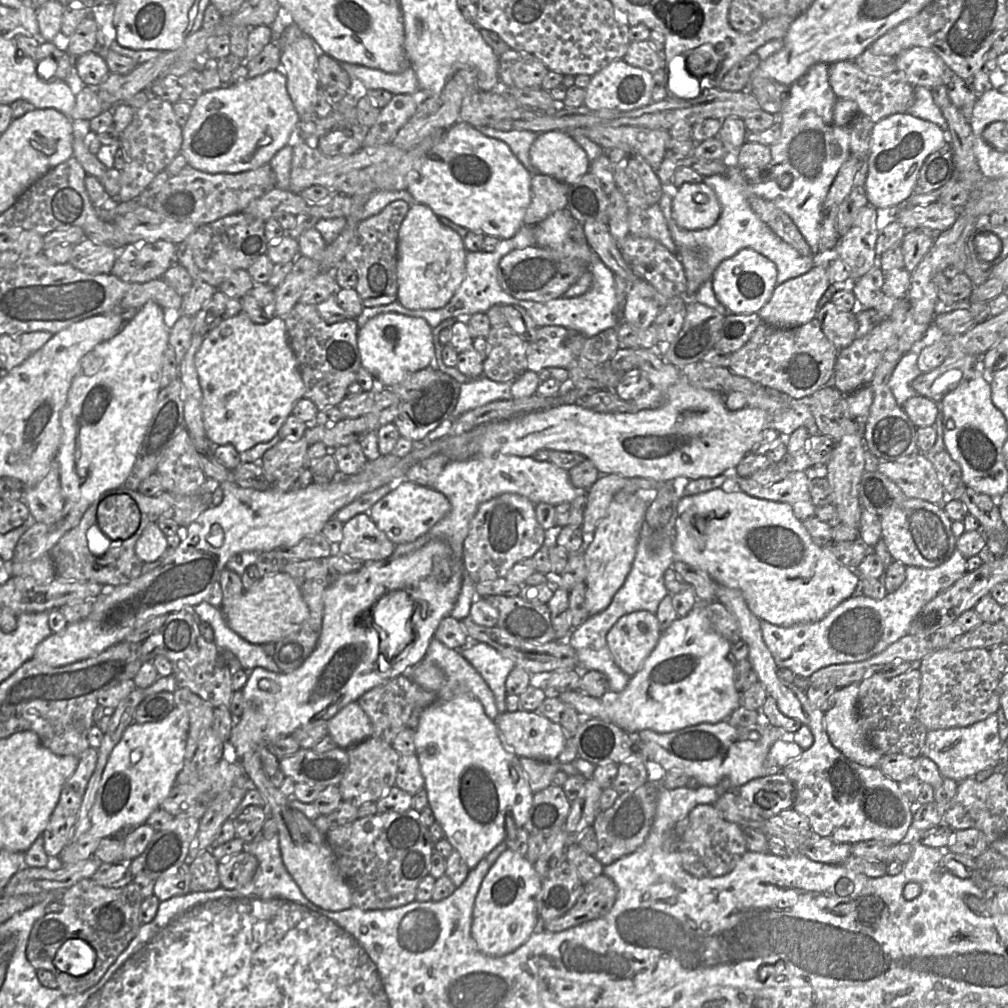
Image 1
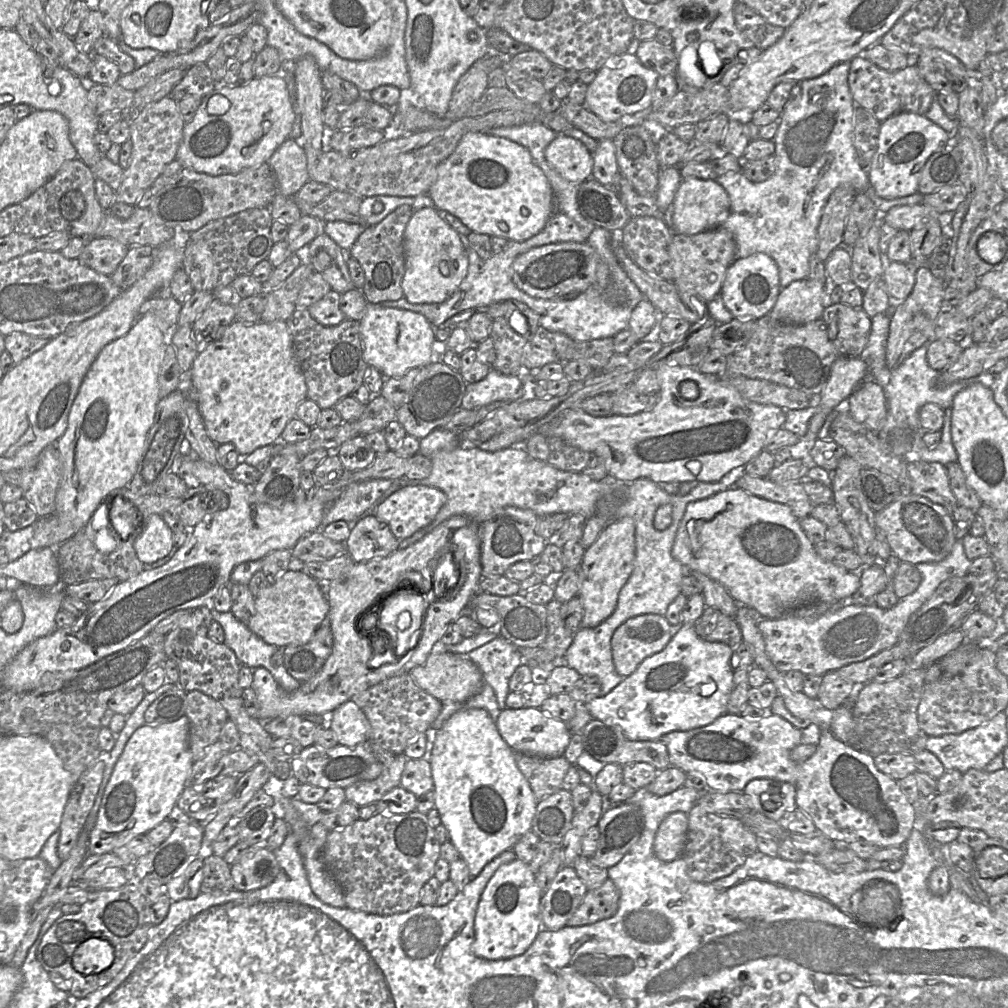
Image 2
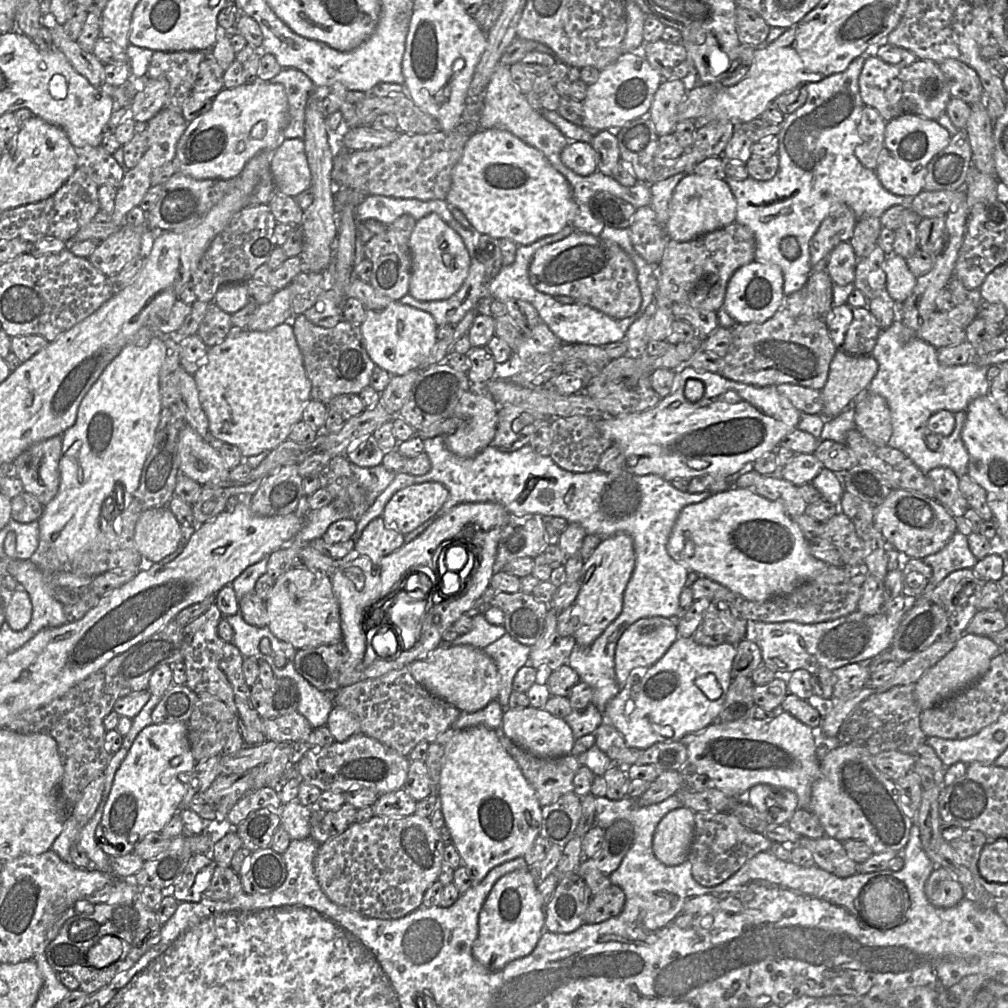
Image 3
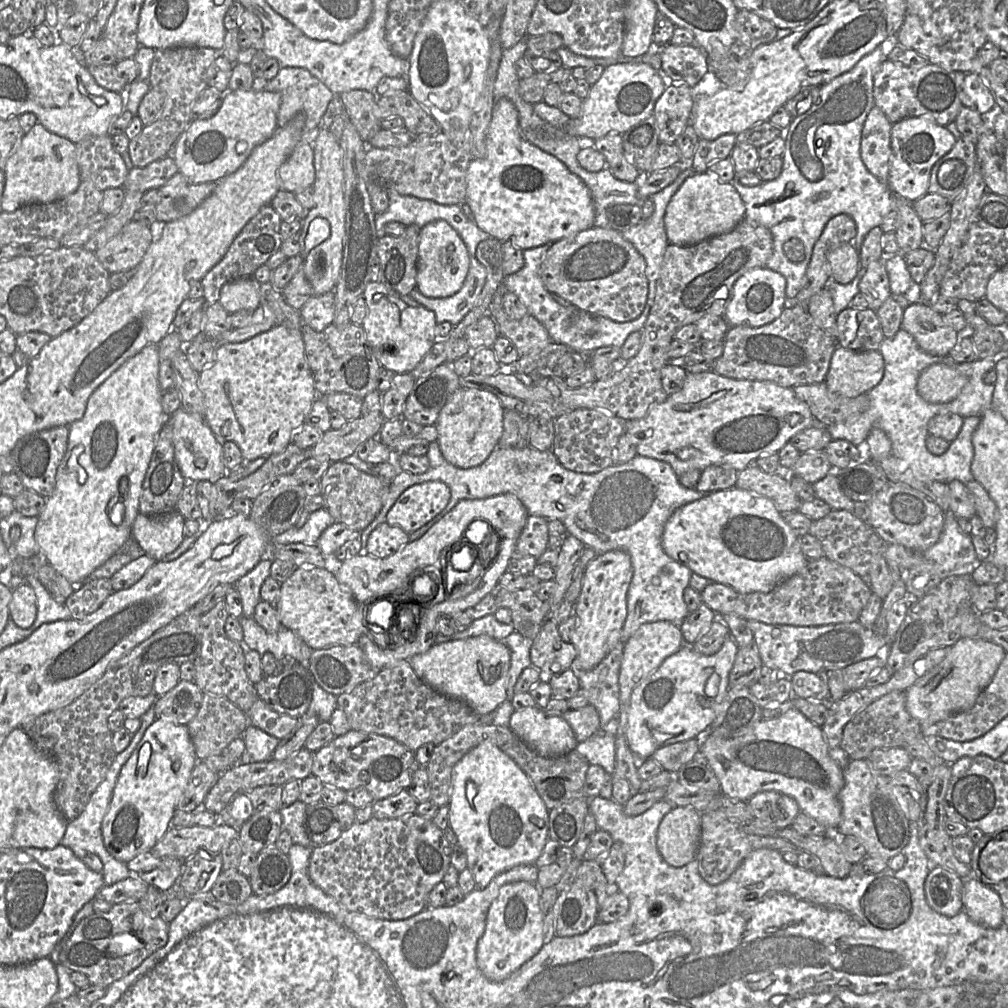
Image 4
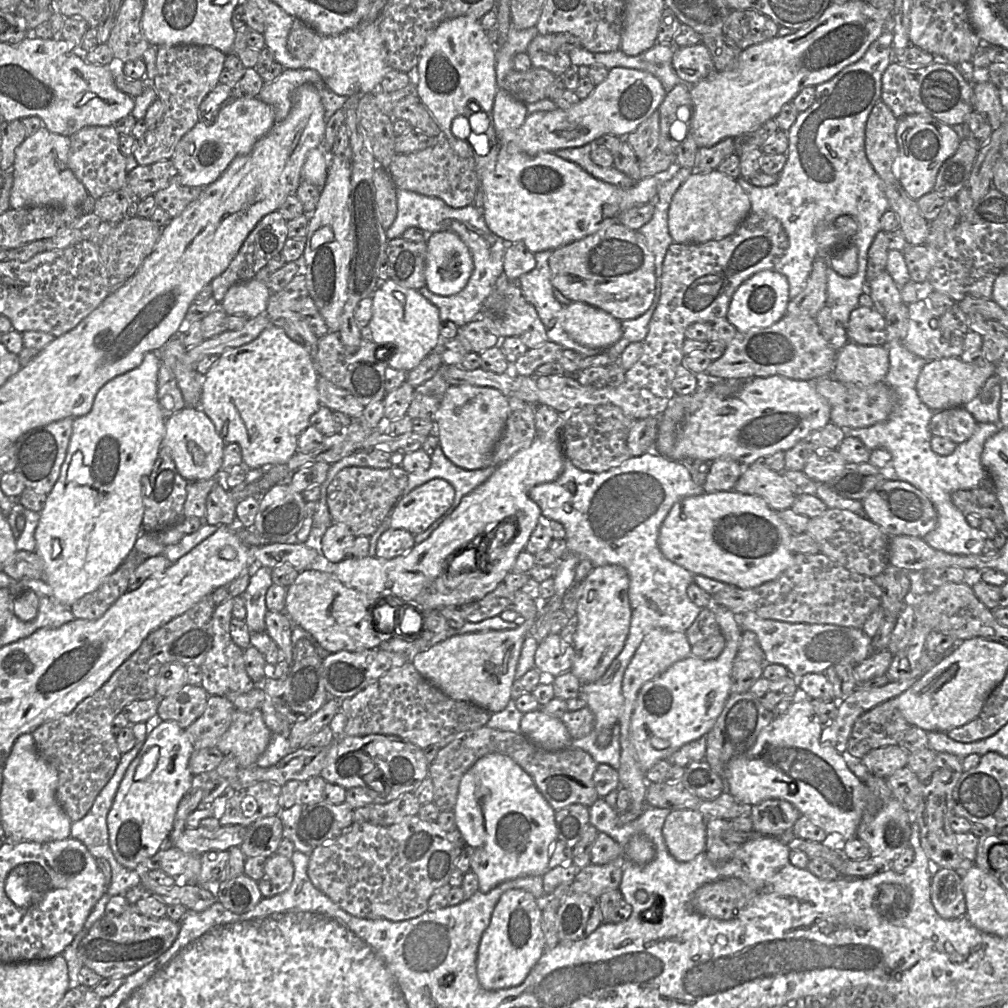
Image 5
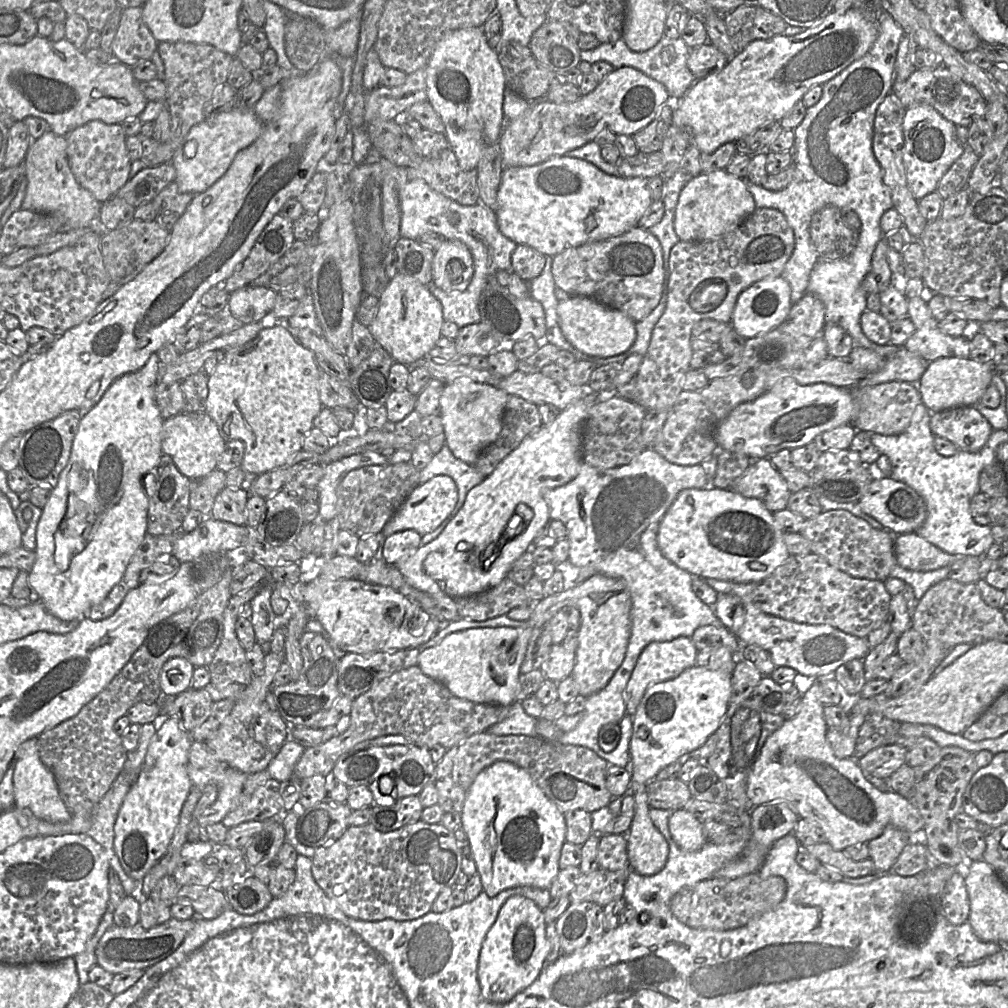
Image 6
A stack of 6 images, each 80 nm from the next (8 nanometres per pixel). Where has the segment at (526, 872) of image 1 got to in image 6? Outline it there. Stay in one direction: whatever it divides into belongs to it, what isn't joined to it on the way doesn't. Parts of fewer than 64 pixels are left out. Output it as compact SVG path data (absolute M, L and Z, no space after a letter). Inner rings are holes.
M521 895L509 897L482 945L478 980L483 997L504 1004L528 989L541 975L547 956L546 922L543 910Z

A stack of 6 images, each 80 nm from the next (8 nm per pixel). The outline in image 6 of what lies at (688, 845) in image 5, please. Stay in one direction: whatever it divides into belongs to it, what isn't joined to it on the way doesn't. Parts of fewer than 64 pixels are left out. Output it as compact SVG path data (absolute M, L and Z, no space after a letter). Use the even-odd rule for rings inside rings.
M686 810L671 811L668 827L673 841L683 851L697 851L706 843L703 823Z

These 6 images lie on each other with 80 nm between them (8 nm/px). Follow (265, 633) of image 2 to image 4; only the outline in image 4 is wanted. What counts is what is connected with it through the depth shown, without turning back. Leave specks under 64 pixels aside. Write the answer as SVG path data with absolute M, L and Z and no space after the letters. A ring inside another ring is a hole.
M297 568L281 584L280 597L275 605L280 622L299 636L312 649L357 645L367 632L367 606L356 601L343 587L331 569Z

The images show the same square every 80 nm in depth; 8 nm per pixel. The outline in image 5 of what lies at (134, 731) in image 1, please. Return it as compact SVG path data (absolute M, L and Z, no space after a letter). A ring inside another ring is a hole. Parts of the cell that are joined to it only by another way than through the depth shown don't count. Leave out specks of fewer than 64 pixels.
M162 721L148 735L139 753L127 768L107 817L109 842L117 860L128 869L139 869L140 864L155 855L169 841L178 805L192 785L193 773L189 761L195 748L186 729L176 721Z

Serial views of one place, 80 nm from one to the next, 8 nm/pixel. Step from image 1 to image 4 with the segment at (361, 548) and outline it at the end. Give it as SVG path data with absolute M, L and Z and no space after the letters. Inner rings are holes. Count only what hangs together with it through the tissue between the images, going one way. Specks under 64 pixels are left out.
M385 522L371 532L363 552L377 558L386 558L398 552L409 542L407 532Z

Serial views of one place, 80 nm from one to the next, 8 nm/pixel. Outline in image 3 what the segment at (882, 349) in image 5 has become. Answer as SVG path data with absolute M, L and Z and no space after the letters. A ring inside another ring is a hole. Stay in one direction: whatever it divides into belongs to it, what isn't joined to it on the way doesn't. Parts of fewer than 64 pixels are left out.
M837 350L822 388L825 420L840 414L859 393L867 389L878 371L877 360L870 355L855 356Z

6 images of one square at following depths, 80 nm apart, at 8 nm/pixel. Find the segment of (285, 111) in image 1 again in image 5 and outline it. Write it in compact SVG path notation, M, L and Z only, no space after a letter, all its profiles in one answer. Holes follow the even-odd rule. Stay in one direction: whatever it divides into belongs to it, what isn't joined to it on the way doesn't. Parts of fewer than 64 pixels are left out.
M258 97L236 98L220 111L213 123L199 120L182 137L170 158L178 170L179 181L188 187L205 188L212 184L237 156L248 154L274 124L272 107Z

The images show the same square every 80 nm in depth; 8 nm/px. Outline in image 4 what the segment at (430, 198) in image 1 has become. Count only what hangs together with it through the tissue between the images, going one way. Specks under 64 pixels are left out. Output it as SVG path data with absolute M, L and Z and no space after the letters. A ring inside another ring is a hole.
M508 98L495 100L486 133L486 156L471 161L466 182L465 204L469 206L475 224L492 237L502 242L511 242L521 250L554 243L594 227L594 207L588 187L559 159L523 137L518 111Z

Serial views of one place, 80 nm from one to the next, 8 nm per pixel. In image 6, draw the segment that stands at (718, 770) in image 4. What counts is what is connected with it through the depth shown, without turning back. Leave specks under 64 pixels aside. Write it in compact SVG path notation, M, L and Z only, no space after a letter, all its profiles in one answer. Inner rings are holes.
M819 681L802 696L799 712L766 740L760 756L753 764L747 779L747 796L753 806L769 802L786 802L801 818L816 823L824 832L826 842L835 850L844 850L856 843L868 843L882 834L888 825L893 825L910 835L910 841L923 835L924 821L915 804L890 791L881 792L873 786L853 758L835 756L826 740L828 726L824 719L824 704Z

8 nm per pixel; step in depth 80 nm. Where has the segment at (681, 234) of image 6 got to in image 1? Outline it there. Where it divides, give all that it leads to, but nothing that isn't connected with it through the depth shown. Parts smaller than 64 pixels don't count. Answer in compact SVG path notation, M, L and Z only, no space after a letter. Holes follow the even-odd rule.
M703 181L685 182L672 191L672 218L686 230L713 226L721 213L715 192Z

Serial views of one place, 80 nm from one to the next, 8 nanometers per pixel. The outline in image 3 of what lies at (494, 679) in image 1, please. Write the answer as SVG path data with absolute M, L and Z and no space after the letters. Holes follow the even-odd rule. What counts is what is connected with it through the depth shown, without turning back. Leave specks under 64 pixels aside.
M509 634L486 646L483 651L495 662L499 673L498 702L503 708L509 707L512 684L518 670L530 664L531 647L514 640Z

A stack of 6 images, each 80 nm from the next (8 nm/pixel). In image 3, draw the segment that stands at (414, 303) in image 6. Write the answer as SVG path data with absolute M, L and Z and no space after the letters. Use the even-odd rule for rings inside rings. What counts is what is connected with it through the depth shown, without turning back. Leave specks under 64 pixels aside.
M355 269L346 287L346 298L349 297L359 299L365 309L366 317L360 329L364 347L376 366L392 376L402 376L422 367L438 341L438 325L431 314L378 294L369 283L357 277Z

